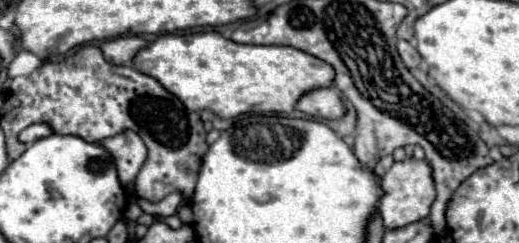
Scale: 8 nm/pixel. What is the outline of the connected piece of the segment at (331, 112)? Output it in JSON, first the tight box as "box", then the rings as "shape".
{"box":[296,87,344,119],"shape":[[[316,87],[308,93],[304,93],[296,109],[302,113],[308,113],[312,117],[324,117],[324,119],[336,119],[344,115],[344,107],[340,101],[340,95],[332,87]]]}

